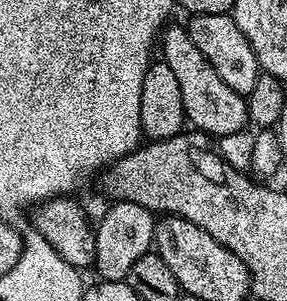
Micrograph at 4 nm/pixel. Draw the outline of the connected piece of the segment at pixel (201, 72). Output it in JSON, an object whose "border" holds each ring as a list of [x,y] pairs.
{"border":[[[181,23],[172,24],[160,36],[161,59],[168,66],[172,66],[173,72],[176,73],[180,85],[180,98],[184,98],[187,121],[197,131],[204,132],[211,138],[221,138],[243,131],[250,124],[247,97],[236,94],[236,90],[225,84],[220,74],[216,74],[216,70],[208,66],[208,58],[200,54],[196,42],[192,42],[192,38]]]}

